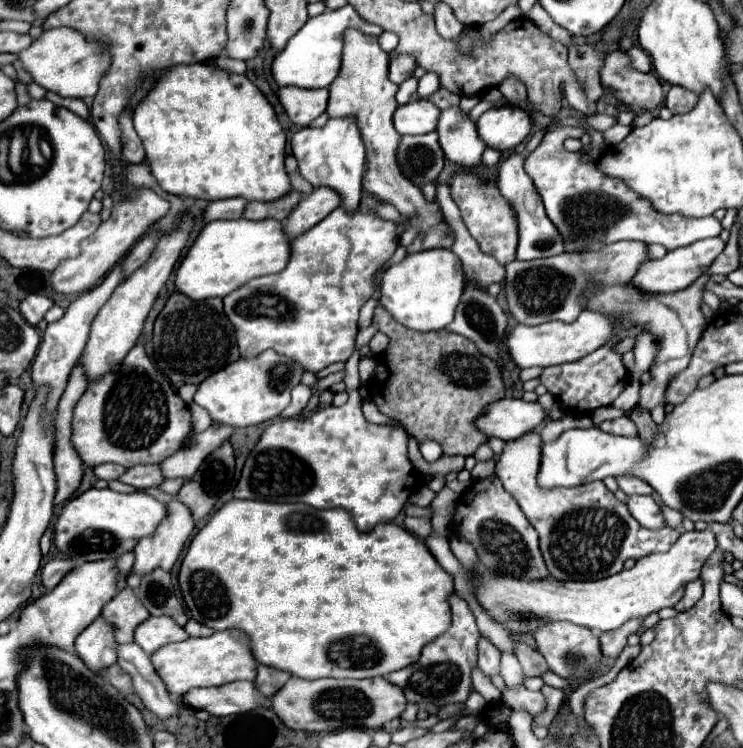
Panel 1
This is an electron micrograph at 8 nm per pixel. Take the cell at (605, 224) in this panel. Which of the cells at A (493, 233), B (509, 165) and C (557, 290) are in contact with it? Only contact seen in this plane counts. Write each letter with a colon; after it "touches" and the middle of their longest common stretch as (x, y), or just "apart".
A: apart
B: touches (543, 204)
C: touches (607, 245)

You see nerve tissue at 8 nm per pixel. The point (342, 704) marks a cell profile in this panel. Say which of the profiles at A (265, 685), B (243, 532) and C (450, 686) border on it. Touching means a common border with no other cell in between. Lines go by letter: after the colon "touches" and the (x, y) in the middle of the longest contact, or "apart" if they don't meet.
A: touches (281, 687)
B: touches (337, 678)
C: touches (398, 687)

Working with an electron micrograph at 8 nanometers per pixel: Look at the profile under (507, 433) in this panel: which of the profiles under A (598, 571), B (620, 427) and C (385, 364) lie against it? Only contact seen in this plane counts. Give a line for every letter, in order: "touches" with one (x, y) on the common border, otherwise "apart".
A: touches (522, 435)
B: apart
C: touches (481, 415)

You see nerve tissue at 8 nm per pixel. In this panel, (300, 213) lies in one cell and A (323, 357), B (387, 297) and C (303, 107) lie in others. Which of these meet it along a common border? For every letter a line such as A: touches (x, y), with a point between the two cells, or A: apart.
A: touches (317, 223)
B: apart
C: apart

